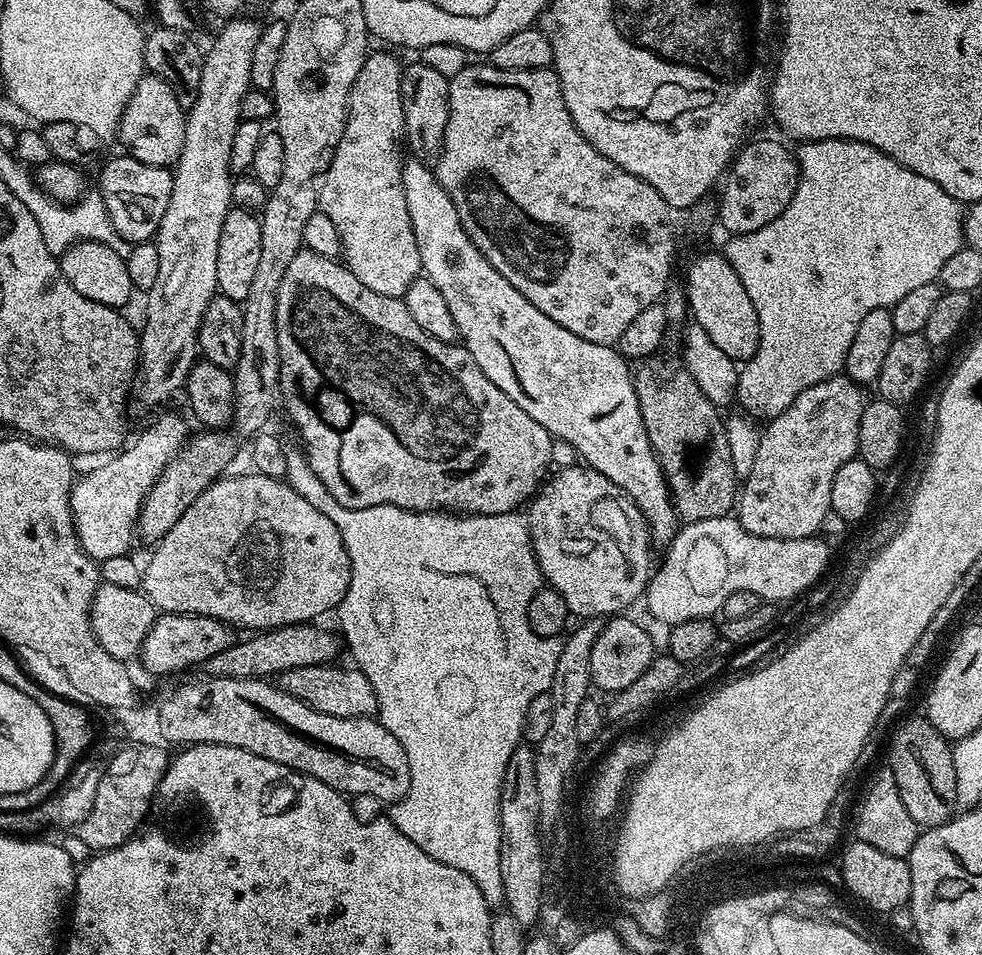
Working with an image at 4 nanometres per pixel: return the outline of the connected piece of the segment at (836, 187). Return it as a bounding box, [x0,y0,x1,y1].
[722,140,965,398]

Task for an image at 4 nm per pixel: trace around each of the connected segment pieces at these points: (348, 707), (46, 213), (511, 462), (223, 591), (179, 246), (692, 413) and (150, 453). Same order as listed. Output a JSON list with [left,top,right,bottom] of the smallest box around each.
[[278,663,378,718],[19,190,130,258],[276,250,553,516],[142,474,350,630],[138,18,261,404],[634,358,738,523],[70,412,189,562]]

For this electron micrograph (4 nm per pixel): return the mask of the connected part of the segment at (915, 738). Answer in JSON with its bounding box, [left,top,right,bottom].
[886,715,958,829]

